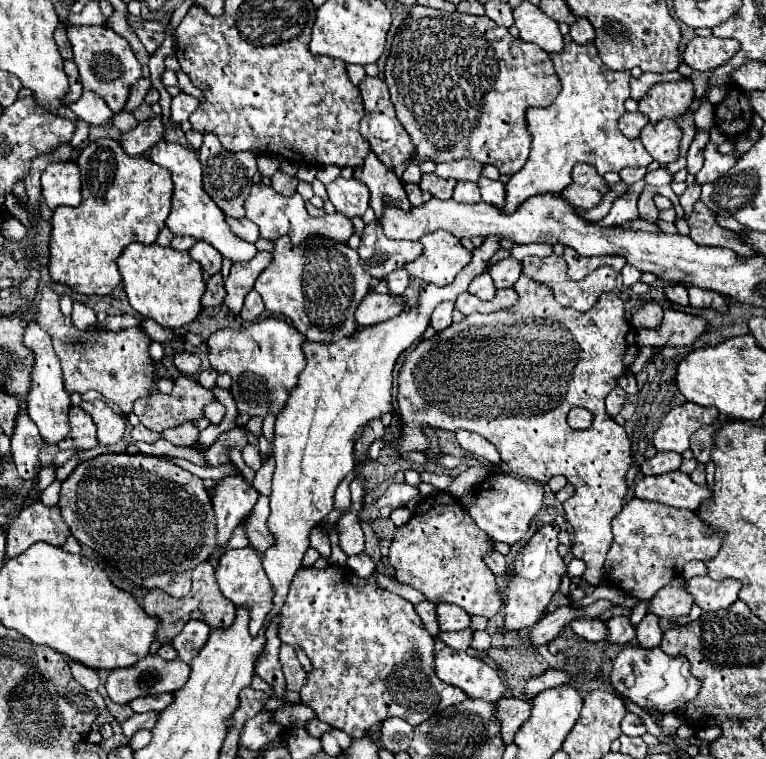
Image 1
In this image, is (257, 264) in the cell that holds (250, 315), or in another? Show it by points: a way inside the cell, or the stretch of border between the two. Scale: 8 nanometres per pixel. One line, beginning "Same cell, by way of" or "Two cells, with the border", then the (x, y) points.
Two cells, with the border (240, 314), (241, 309), (244, 305), (245, 297), (249, 294), (249, 291), (252, 291), (254, 288)

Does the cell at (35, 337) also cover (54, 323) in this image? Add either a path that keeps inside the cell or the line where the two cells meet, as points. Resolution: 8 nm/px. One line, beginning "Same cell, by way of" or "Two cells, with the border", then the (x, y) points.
Two cells, with the border (32, 318), (44, 330), (47, 330), (47, 333), (49, 333), (49, 335), (51, 336), (55, 353), (57, 353), (60, 359), (65, 389), (70, 394)

